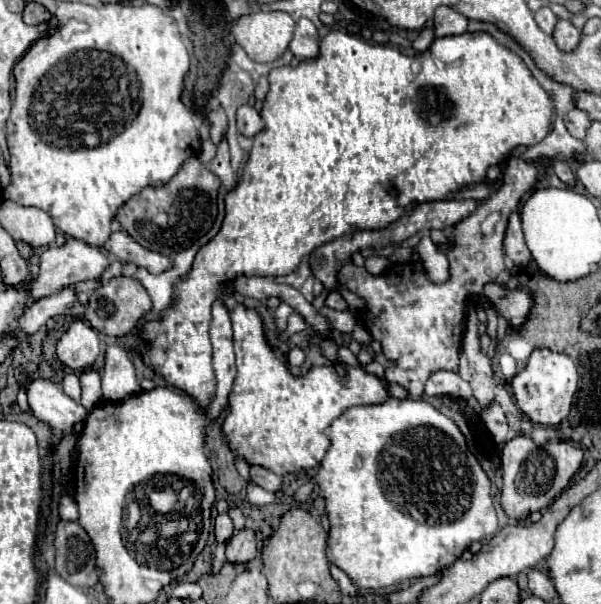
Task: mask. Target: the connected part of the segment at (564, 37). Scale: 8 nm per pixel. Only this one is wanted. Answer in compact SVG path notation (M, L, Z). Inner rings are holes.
M557 19L555 31L553 31L553 39L555 39L559 49L563 49L563 51L575 49L579 45L579 37L581 37L581 31L571 21Z

